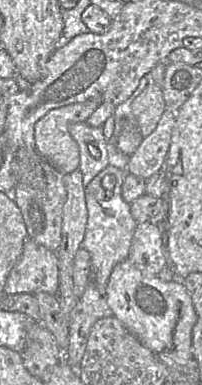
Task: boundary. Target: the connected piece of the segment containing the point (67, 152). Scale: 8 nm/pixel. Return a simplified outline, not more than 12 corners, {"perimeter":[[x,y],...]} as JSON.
{"perimeter":[[92,98],[49,111],[34,127],[36,151],[61,174],[78,169],[69,133],[102,104]]}

